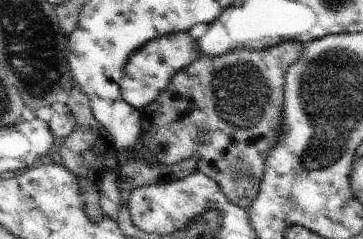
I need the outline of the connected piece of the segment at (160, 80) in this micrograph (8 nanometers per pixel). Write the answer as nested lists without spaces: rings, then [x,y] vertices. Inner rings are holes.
[[[189,31],[155,38],[129,56],[123,78],[120,80],[122,97],[136,109],[144,109],[157,100],[157,96],[166,89],[177,72],[191,66],[200,56],[197,40],[189,34]]]

